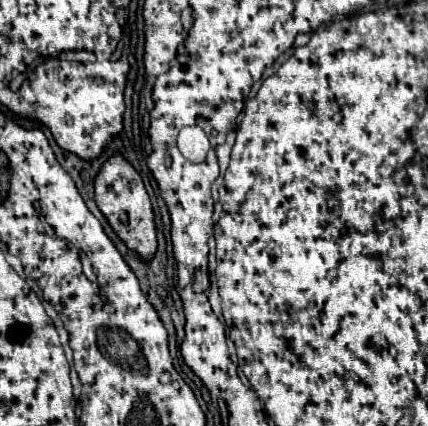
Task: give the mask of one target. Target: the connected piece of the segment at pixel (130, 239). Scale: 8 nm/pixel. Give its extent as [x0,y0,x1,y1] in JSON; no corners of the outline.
[94,155,156,261]

